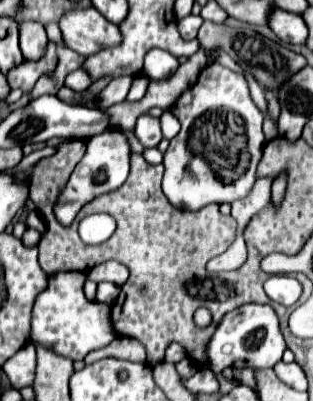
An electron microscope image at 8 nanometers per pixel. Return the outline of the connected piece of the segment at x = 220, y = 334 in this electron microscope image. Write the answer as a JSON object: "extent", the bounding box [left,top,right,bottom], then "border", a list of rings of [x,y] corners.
{"extent":[205,303,287,373],"border":[[[249,303],[233,309],[219,321],[213,337],[205,347],[205,355],[207,367],[213,373],[221,373],[227,367],[255,367],[255,369],[273,367],[277,361],[281,361],[285,349],[287,347],[279,329],[279,319],[273,307]]]}

